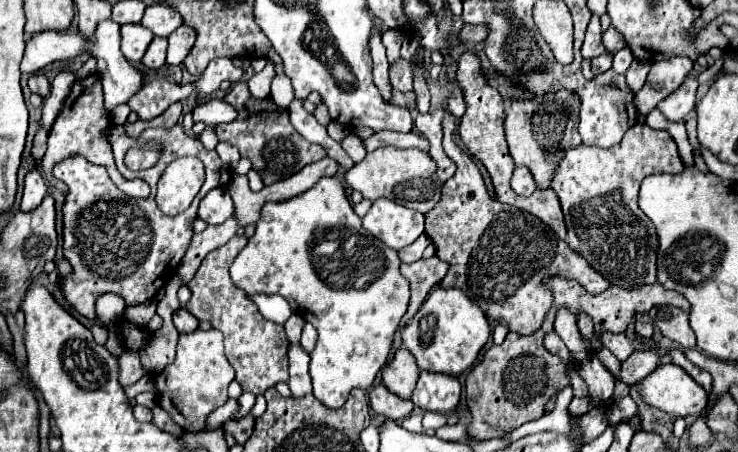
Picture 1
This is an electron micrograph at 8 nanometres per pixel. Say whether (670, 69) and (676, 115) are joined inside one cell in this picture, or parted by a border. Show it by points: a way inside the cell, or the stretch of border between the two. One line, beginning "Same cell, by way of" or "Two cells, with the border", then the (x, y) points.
Two cells, with the border (657, 107), (664, 98), (667, 98), (676, 88), (679, 88), (682, 82), (689, 76)

